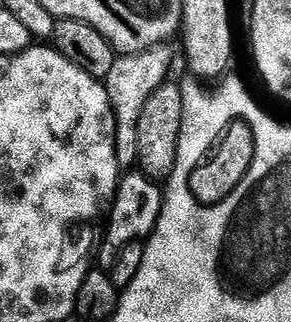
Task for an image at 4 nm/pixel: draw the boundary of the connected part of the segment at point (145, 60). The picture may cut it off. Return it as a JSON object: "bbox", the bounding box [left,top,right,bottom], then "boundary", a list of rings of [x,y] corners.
{"bbox":[105,46,171,170],"boundary":[[[160,46],[144,52],[132,52],[120,55],[113,62],[105,78],[107,97],[111,103],[111,115],[115,122],[115,157],[120,169],[131,170],[136,167],[138,156],[138,122],[145,110],[145,104],[158,88],[171,76],[170,47]]]}

